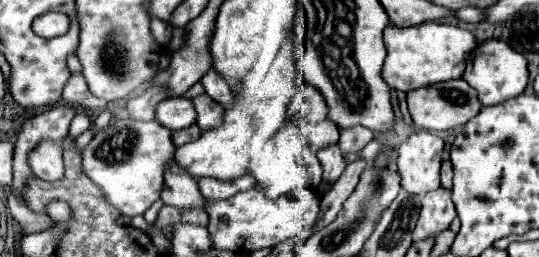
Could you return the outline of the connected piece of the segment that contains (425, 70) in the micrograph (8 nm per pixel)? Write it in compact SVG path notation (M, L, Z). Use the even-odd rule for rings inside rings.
M425 22L421 26L409 28L389 24L383 36L387 48L387 64L383 66L383 78L387 80L387 84L391 84L391 88L403 92L461 78L465 72L467 56L479 46L471 30L439 22Z

